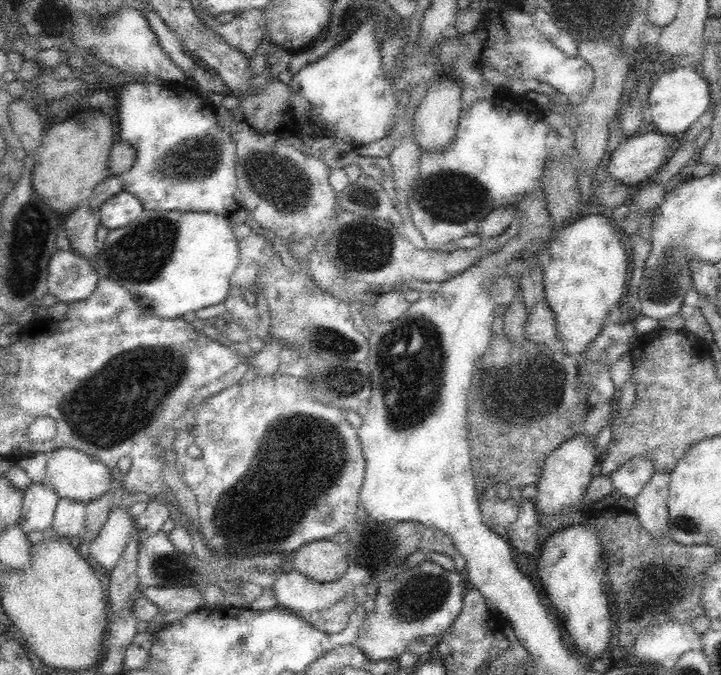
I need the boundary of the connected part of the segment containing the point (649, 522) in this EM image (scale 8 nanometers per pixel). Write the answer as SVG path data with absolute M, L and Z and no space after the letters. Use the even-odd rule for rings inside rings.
M655 472L632 500L640 525L653 536L664 536L668 530L669 474Z

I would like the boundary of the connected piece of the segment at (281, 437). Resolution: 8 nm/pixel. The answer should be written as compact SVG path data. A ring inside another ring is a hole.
M271 374L271 375L255 375L251 379L244 379L241 382L234 383L214 394L209 396L204 402L194 407L194 429L197 430L195 436L187 434L181 429L175 430L175 440L170 449L174 452L176 459L176 471L182 476L188 489L196 496L199 507L199 517L195 528L200 534L204 545L210 548L218 558L224 556L228 558L230 554L240 554L240 558L246 556L268 556L270 552L292 552L298 551L310 542L316 540L332 540L337 541L338 532L346 526L346 522L352 520L356 515L356 510L359 508L359 495L363 486L363 478L365 477L366 460L362 456L361 442L356 434L353 426L348 424L344 412L340 408L334 406L326 406L326 404L318 404L314 402L311 396L304 394L304 390L300 390L300 384L294 376L288 374ZM196 444L200 449L200 456L192 458L188 456L188 447Z

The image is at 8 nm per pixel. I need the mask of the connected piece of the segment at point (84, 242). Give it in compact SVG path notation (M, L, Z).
M89 206L76 208L62 218L70 248L80 256L92 260L98 252L96 248L96 226L100 223L96 211Z

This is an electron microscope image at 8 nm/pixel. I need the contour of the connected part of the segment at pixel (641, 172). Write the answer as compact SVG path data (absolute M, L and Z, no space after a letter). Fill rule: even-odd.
M658 132L624 138L611 153L607 166L610 176L633 187L655 177L668 161L666 149L670 148L674 139L673 136L662 136Z

